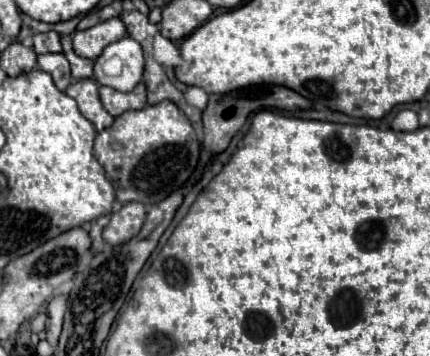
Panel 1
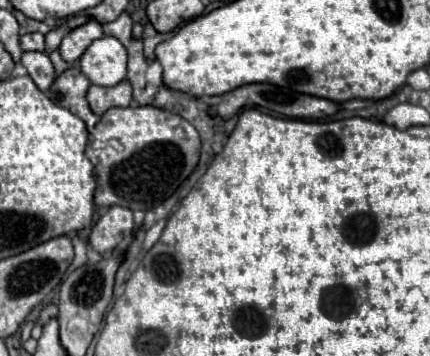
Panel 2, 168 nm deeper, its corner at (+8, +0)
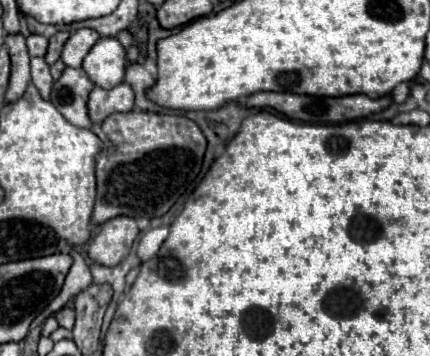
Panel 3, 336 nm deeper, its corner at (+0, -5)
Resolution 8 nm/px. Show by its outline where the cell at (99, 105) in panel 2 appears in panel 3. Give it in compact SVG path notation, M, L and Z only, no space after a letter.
M118 84L112 90L94 88L90 92L88 110L94 124L102 124L114 112L130 112L134 108L134 92L130 84Z

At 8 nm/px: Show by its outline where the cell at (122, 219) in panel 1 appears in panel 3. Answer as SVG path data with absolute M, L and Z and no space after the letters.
M116 216L102 224L98 236L88 246L88 256L102 266L116 266L128 256L138 232L134 218Z

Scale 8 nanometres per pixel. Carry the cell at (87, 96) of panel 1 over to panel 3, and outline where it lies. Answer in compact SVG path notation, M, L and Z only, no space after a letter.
M68 68L54 82L50 102L60 110L60 114L80 128L92 128L94 122L88 116L88 94L94 84L82 68Z

